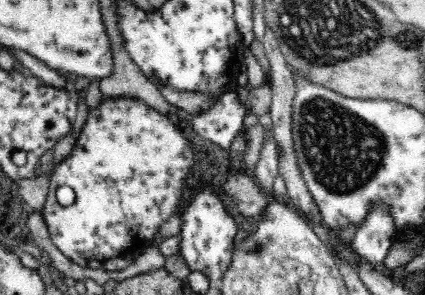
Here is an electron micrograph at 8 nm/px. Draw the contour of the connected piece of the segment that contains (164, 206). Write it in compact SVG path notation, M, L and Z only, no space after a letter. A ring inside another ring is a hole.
M121 96L118 98L104 97L97 106L89 109L85 123L81 128L70 155L53 167L54 170L52 171L51 179L49 179L49 193L47 193L45 207L43 207L43 211L41 212L51 242L53 242L53 245L57 247L59 252L79 267L98 269L107 273L121 273L121 271L125 271L137 259L138 255L144 253L148 247L155 246L157 235L162 232L163 225L171 217L181 217L184 207L187 205L188 194L191 190L187 182L189 176L193 174L193 167L197 165L197 159L197 151L193 146L193 141L189 140L185 136L182 127L177 126L166 114L162 114L151 107L151 105L143 102L143 100L133 96ZM60 187L70 187L75 192L75 202L69 205L69 207L63 207L57 200L57 190Z

